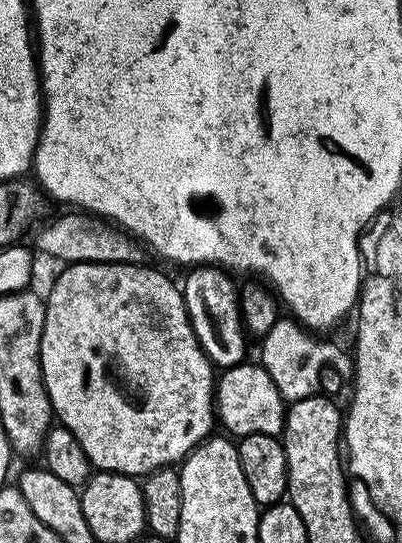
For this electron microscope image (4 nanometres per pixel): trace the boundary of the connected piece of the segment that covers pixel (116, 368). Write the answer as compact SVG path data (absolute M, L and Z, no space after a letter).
M103 263L66 264L57 277L49 297L45 301L45 322L41 340L41 370L47 395L51 399L56 420L65 425L79 439L79 447L87 451L87 459L94 470L111 473L123 473L136 479L157 469L176 466L184 461L186 455L215 429L215 366L203 351L199 339L193 330L189 312L185 306L182 290L165 273L157 269L148 269L148 264L104 265Z

